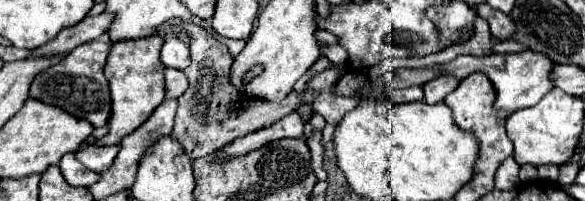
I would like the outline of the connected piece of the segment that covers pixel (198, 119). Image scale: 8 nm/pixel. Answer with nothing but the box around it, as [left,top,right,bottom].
[173,20,313,158]

